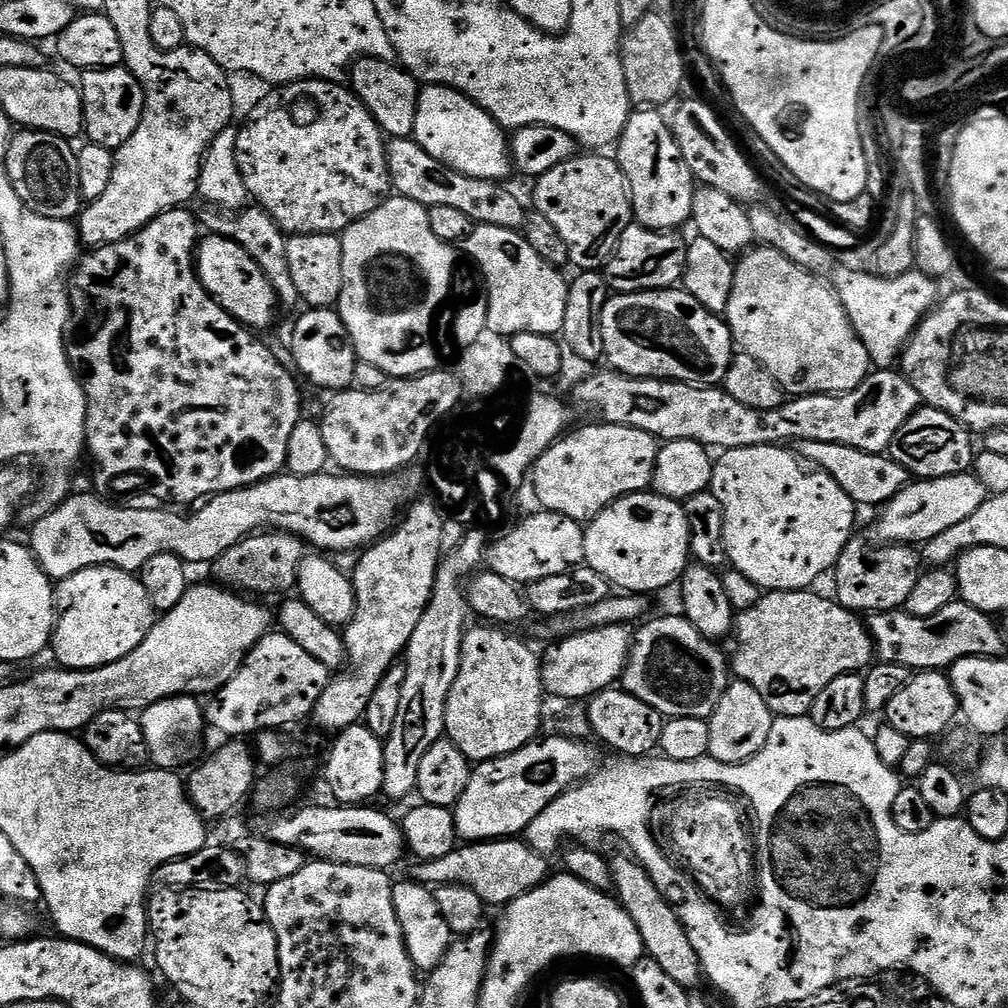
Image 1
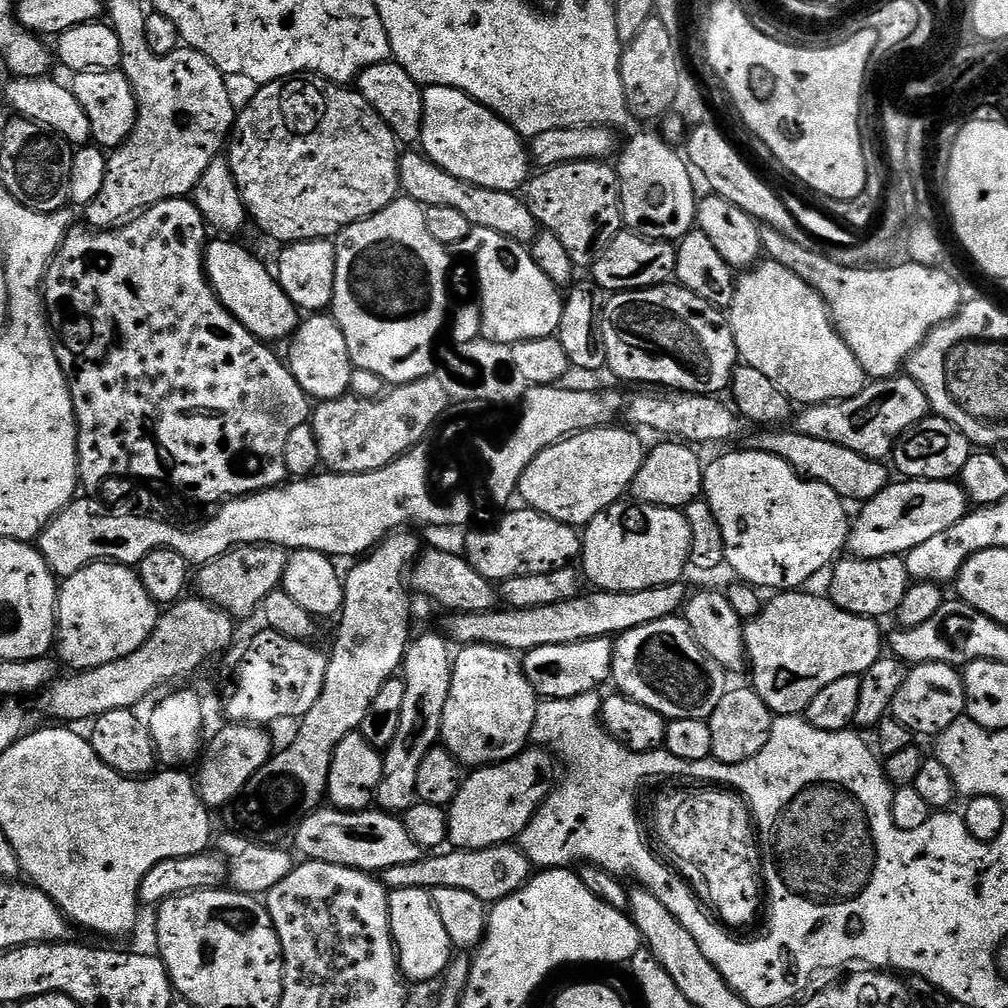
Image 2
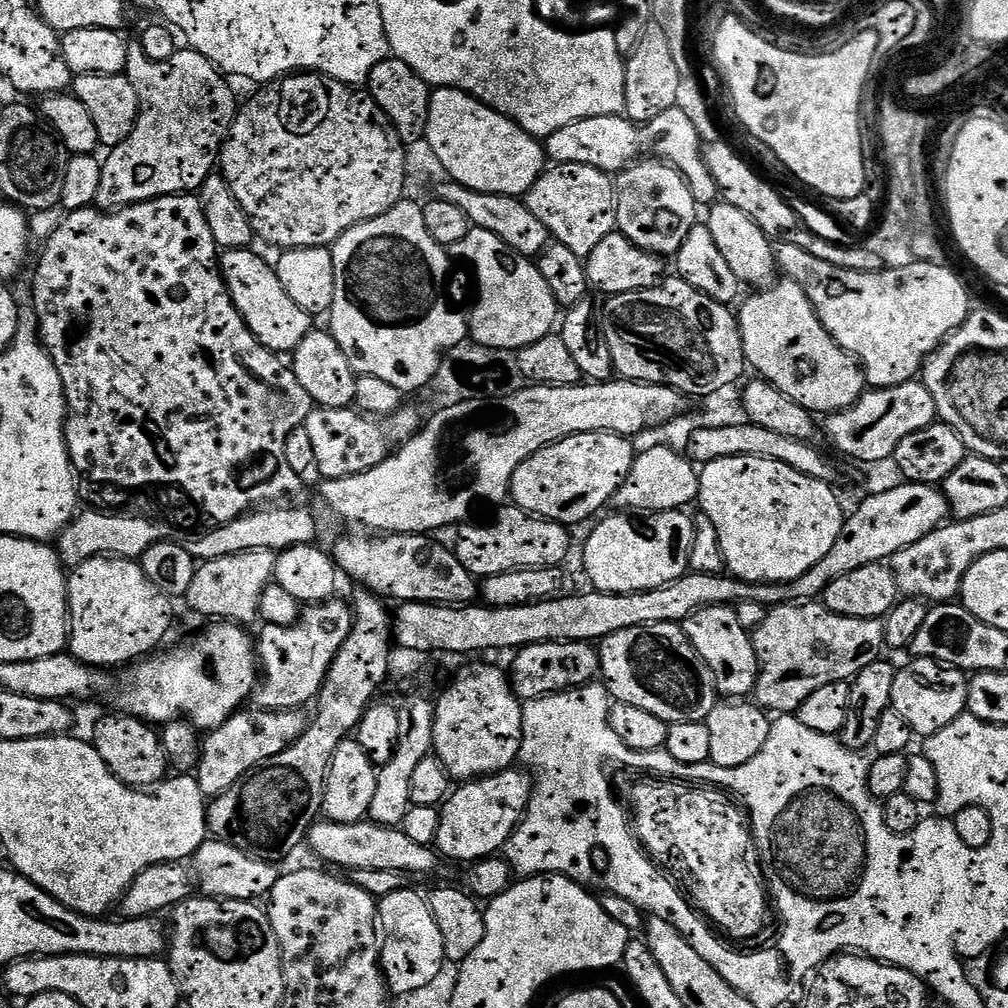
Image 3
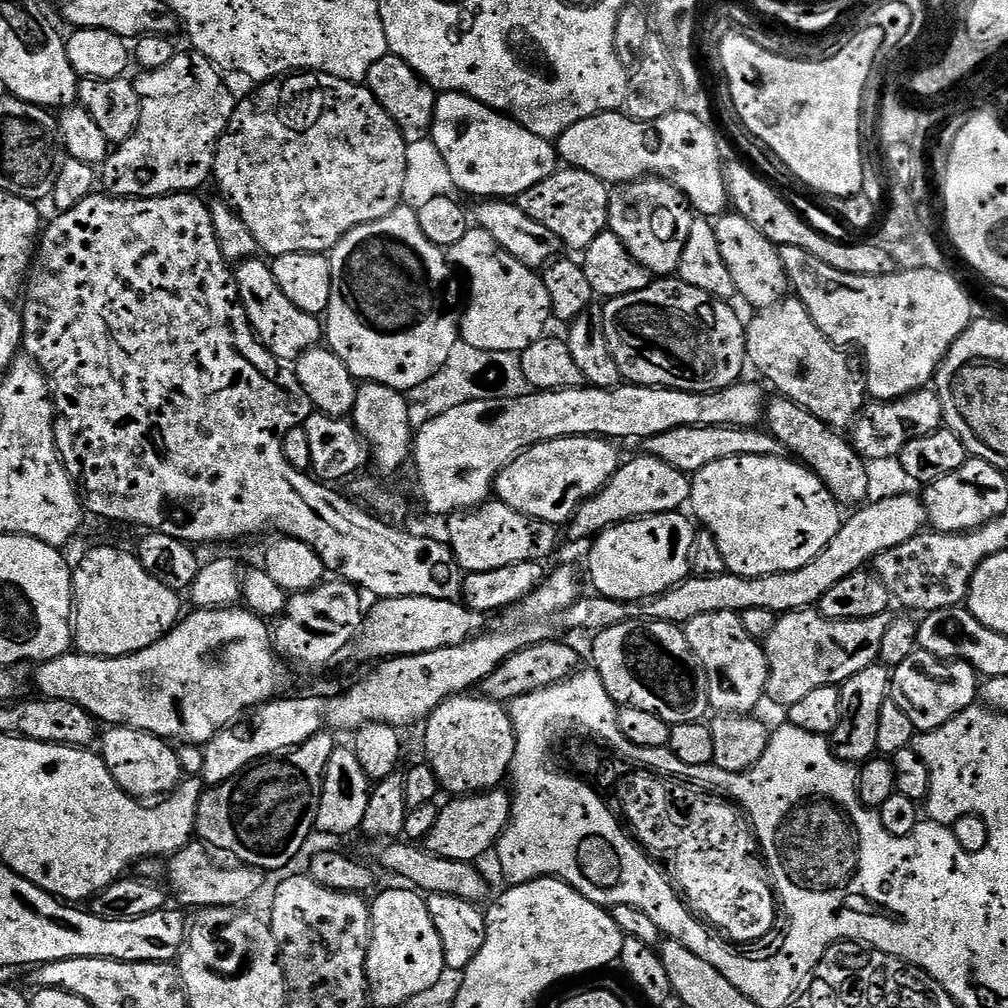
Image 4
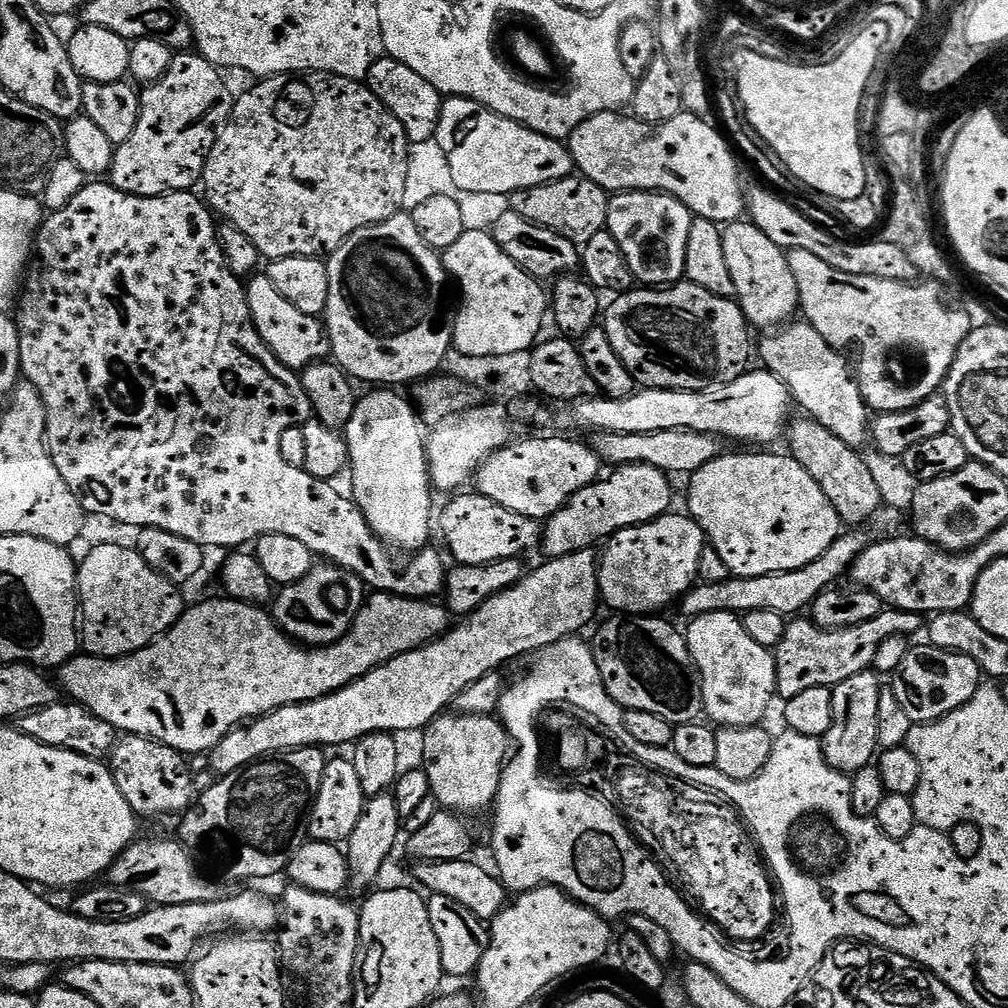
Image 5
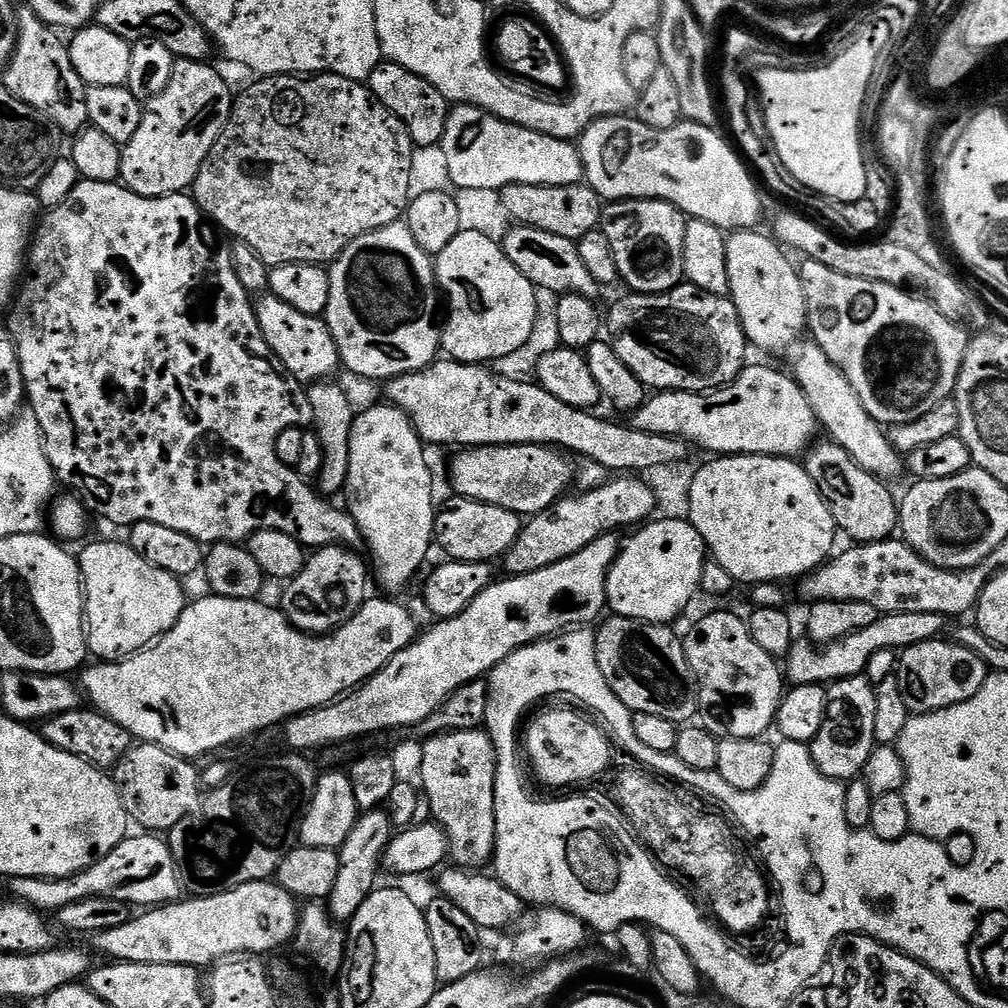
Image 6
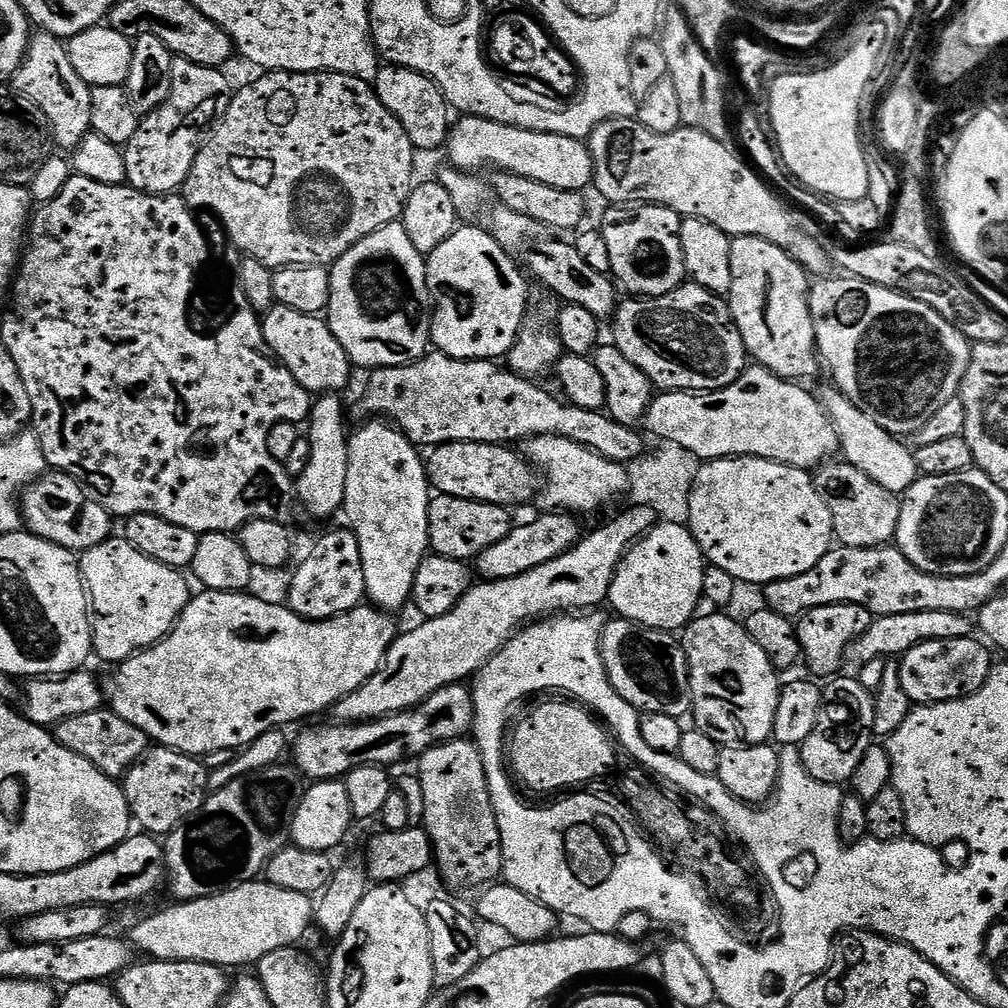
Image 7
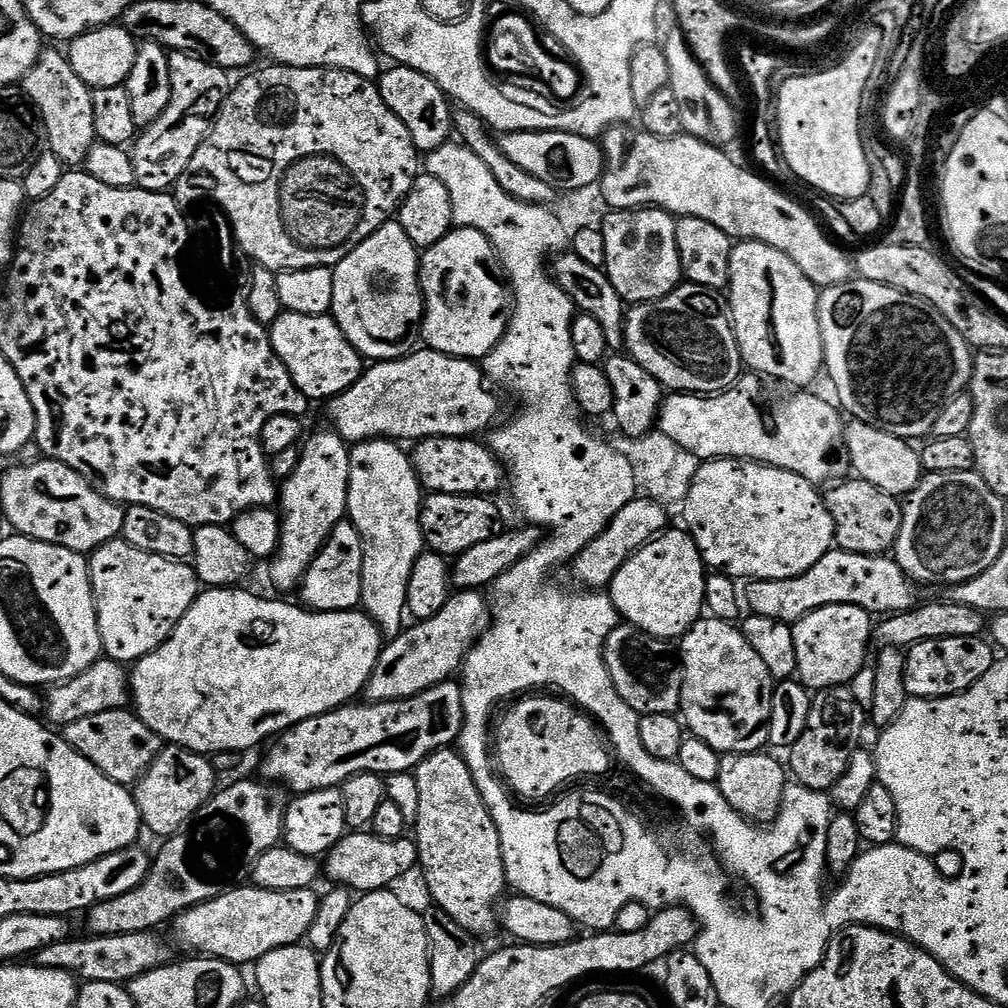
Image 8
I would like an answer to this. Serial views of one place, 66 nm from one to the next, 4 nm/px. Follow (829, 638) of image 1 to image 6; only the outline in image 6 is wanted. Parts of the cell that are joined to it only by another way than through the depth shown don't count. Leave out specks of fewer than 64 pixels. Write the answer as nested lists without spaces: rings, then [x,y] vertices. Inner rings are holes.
[[[890,612],[877,615],[866,630],[858,630],[846,638],[836,640],[833,644],[823,646],[807,639],[797,639],[786,657],[786,680],[789,685],[822,684],[831,685],[838,680],[845,680],[851,676],[861,675],[867,669],[870,658],[878,654],[878,650],[891,648],[903,650],[914,646],[918,642],[935,640],[946,624],[945,617],[934,614],[906,614],[905,612]]]

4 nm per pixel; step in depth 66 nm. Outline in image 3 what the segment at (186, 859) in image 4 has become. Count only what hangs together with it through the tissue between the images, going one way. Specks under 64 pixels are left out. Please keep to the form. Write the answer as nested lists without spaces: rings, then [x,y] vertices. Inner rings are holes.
[[[209,838],[204,841],[195,856],[191,857],[190,868],[195,883],[203,895],[213,900],[251,900],[259,901],[267,897],[282,874],[281,869],[271,860],[260,860],[257,856],[238,850],[224,840]]]

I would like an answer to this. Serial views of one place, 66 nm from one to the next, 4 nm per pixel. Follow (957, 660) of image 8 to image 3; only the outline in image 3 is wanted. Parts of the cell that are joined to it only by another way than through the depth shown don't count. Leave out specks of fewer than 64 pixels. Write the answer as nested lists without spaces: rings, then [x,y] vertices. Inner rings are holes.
[[[912,658],[909,661],[905,668],[900,666],[896,669],[890,707],[902,714],[902,718],[906,718],[917,737],[927,738],[938,734],[942,726],[950,726],[950,722],[965,715],[969,677],[961,669],[939,664],[936,660]]]

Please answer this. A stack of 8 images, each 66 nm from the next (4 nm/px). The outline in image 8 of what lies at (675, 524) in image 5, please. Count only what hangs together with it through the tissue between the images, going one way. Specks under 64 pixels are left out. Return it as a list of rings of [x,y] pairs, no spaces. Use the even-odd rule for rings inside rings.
[[[665,530],[655,540],[637,548],[610,585],[617,612],[634,628],[669,642],[679,641],[701,619],[706,590],[706,565],[687,531]]]

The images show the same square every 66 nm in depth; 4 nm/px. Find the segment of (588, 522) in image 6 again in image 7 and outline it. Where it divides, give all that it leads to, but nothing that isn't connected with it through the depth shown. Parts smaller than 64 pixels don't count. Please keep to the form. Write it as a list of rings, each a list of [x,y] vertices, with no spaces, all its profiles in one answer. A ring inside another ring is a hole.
[[[548,510],[537,520],[529,524],[517,523],[502,538],[502,542],[494,542],[490,550],[482,550],[482,554],[474,561],[474,572],[481,581],[505,580],[506,578],[518,578],[518,574],[526,574],[538,566],[548,564],[554,558],[570,551],[582,538],[580,524],[575,515],[563,510]]]

